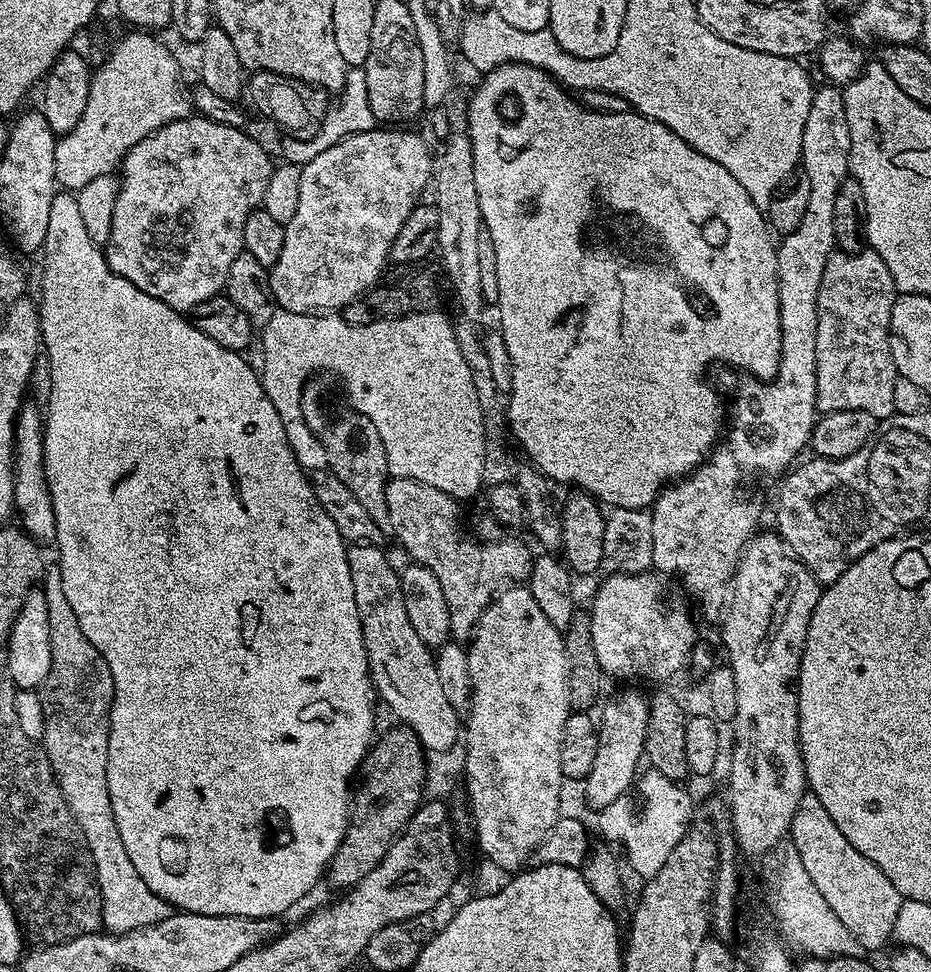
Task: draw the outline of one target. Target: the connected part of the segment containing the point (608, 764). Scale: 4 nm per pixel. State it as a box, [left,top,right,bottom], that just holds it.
[583,686,649,809]

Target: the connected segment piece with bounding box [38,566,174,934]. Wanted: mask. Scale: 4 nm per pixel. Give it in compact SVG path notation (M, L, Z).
M52 566L45 571L42 591L46 610L50 610L50 674L46 674L46 682L38 689L44 711L42 747L50 758L58 786L90 846L102 894L103 927L112 934L133 932L170 918L174 909L158 898L146 882L142 882L138 870L134 870L134 862L130 862L130 854L126 854L126 846L122 846L118 822L114 822L110 790L106 786L114 678L110 666L106 666L106 658L94 650L90 638L82 634L82 626L78 626L78 617L62 590L59 567Z

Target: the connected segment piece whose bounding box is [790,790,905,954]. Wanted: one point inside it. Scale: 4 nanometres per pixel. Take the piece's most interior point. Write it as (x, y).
(854, 888)

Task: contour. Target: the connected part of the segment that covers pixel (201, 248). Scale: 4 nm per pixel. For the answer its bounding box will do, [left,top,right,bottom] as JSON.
[103,114,274,314]

